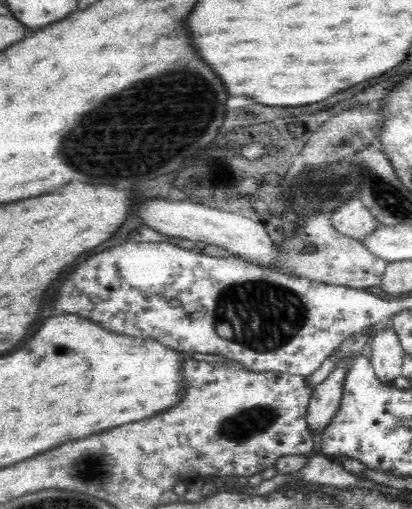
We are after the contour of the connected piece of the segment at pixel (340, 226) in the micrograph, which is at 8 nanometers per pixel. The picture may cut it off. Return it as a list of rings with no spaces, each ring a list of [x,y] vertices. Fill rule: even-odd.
[[[351,196],[349,201],[331,214],[330,219],[337,233],[359,242],[380,226],[375,216],[361,203],[359,196]]]

